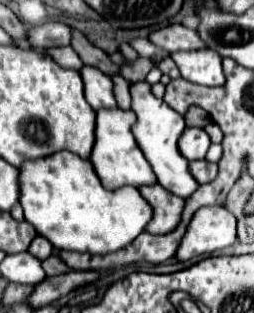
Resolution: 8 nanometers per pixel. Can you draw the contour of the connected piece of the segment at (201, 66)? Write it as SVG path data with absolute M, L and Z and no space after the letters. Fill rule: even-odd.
M212 50L202 52L176 52L170 56L182 78L202 86L220 86L224 82L222 58Z

